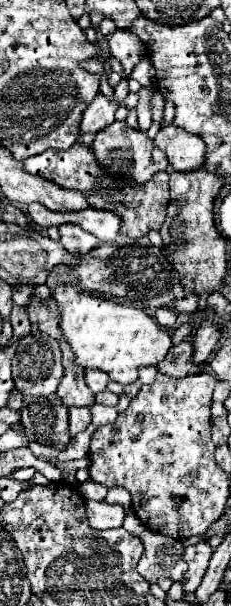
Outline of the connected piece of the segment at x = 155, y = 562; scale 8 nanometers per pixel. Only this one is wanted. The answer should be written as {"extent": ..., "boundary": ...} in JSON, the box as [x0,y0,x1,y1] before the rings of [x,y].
{"extent":[137,528,187,584],"boundary":[[[147,528],[139,530],[137,536],[143,540],[145,546],[137,570],[149,584],[157,582],[159,578],[171,578],[171,580],[183,578],[187,570],[187,562],[183,560],[181,540],[155,534]]]}

